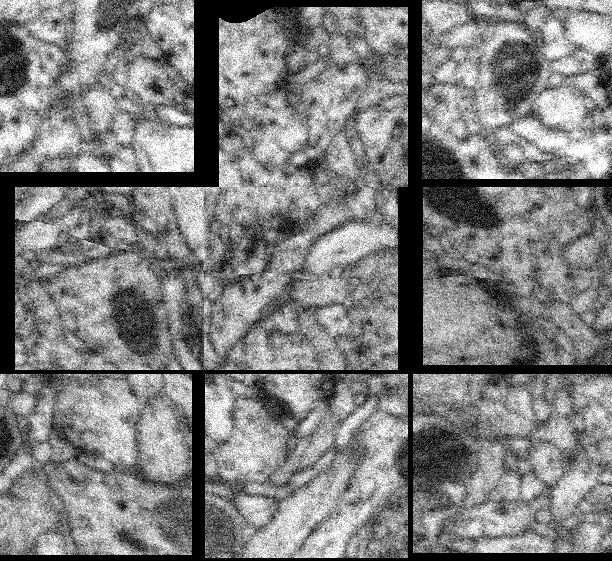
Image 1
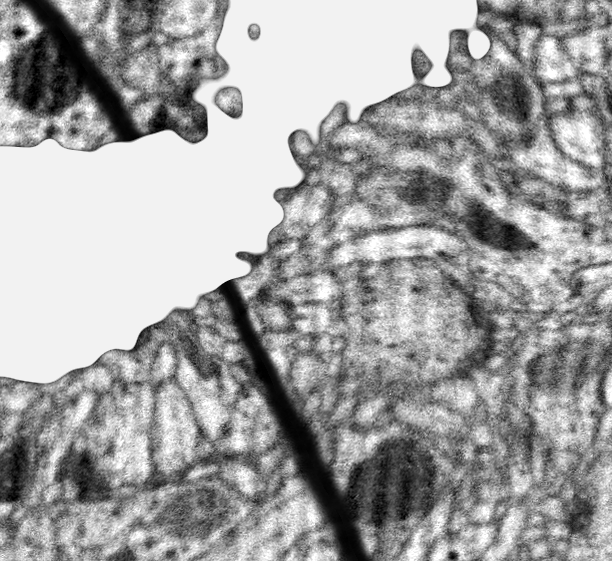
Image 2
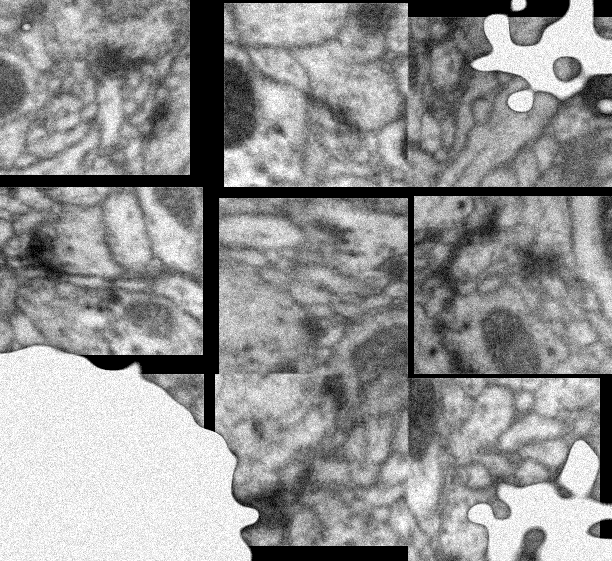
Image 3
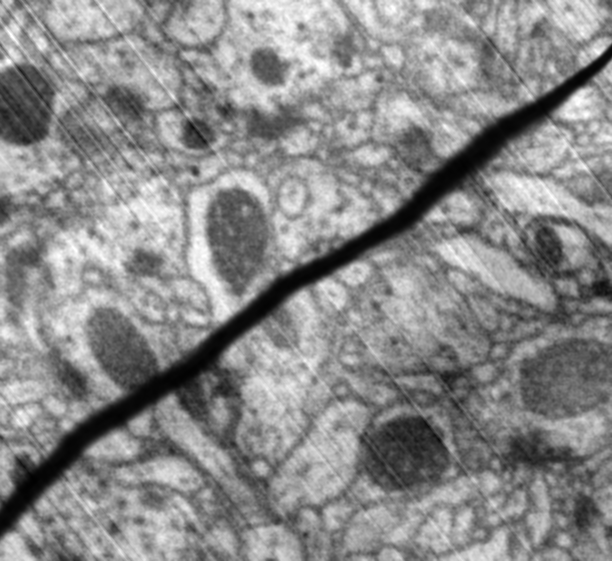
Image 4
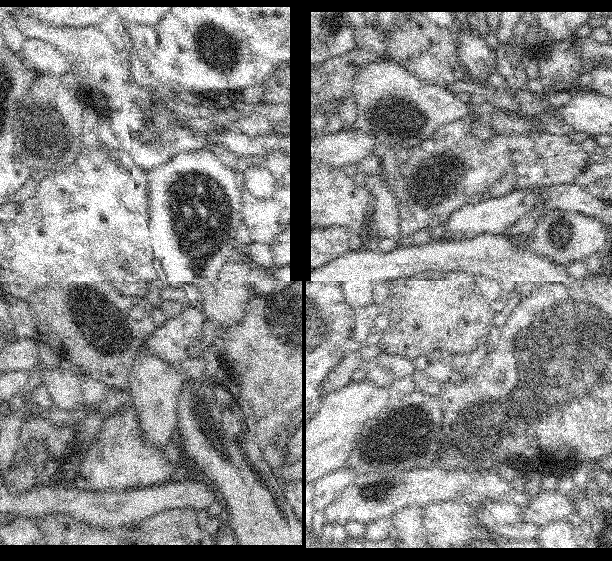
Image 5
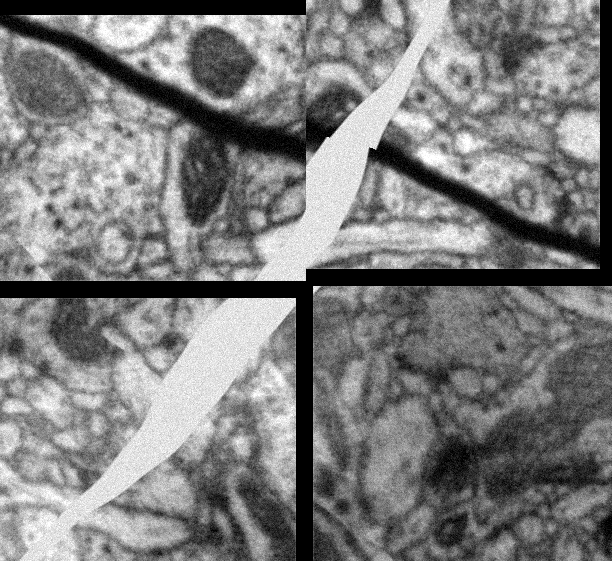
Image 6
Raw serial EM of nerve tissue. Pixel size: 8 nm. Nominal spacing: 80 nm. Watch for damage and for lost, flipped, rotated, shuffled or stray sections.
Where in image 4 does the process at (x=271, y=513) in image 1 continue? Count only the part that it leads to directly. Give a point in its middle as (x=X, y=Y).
(x=183, y=473)

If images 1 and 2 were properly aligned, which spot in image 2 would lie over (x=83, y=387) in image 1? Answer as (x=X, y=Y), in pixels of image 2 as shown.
(x=104, y=399)

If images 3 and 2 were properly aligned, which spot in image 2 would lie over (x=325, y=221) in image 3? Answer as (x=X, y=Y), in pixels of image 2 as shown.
(x=507, y=230)

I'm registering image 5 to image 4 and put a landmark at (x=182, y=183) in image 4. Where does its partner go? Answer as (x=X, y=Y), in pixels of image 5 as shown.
(x=138, y=161)

